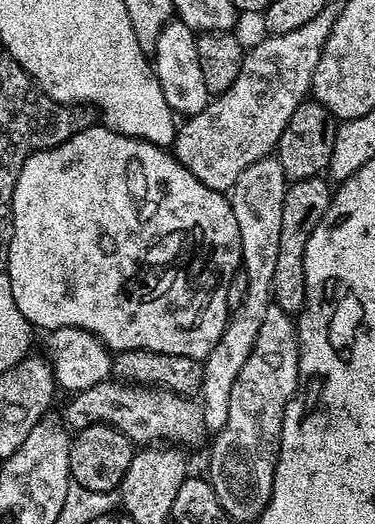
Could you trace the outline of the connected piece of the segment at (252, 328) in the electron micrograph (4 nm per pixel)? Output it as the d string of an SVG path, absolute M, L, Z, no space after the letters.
M269 155L246 167L230 190L234 219L238 219L240 232L240 264L246 275L246 295L221 328L214 351L210 351L210 355L202 361L204 378L198 397L202 402L204 424L212 435L226 427L226 415L230 415L230 389L234 387L242 365L246 359L250 359L250 351L254 351L254 339L258 339L258 327L262 327L266 311L274 308L272 280L278 260L278 238L282 232L282 203L286 199L289 184L282 171L280 158Z

